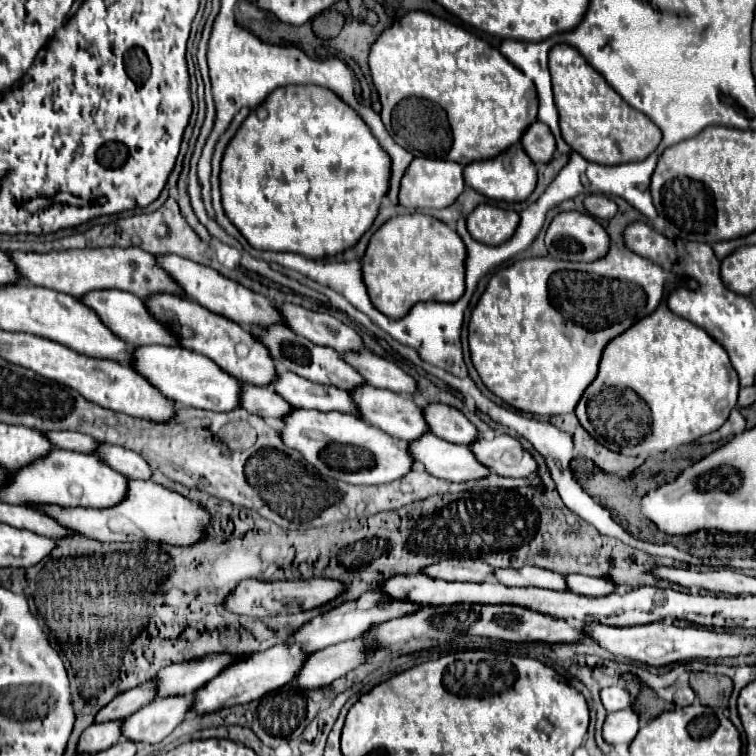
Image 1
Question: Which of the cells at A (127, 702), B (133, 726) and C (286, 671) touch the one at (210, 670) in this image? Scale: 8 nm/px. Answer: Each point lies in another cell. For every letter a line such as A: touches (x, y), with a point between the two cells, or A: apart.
A: touches (157, 687)
B: touches (173, 696)
C: touches (213, 678)

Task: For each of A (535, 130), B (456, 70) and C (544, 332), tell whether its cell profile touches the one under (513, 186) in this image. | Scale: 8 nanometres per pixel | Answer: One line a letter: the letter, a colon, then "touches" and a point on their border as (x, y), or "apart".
A: touches (527, 153)
B: touches (493, 156)
C: apart

